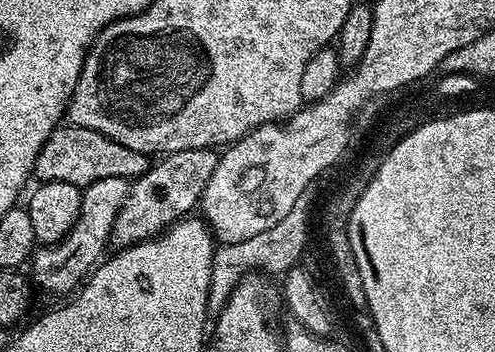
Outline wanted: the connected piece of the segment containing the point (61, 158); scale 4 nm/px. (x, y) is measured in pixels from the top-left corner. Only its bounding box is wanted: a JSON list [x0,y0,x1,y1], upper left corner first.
[33,125,148,189]

